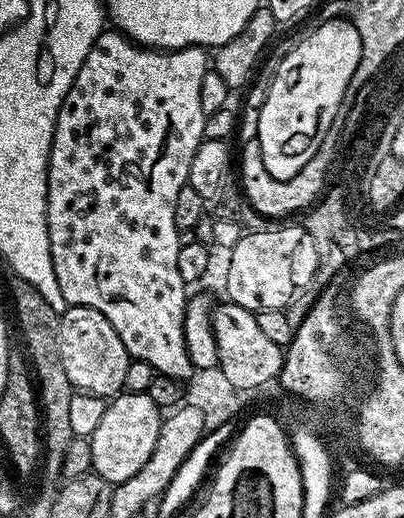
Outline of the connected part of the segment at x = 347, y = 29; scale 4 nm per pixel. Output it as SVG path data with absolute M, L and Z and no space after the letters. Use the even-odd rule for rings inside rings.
M345 17L327 19L319 22L315 31L310 31L282 60L274 71L274 80L266 91L266 100L258 111L258 132L256 138L263 153L264 168L268 169L271 179L290 179L312 161L312 157L320 149L324 135L328 132L336 111L340 108L341 98L352 81L352 73L360 65L362 42L360 33L356 33L356 25L352 25Z

